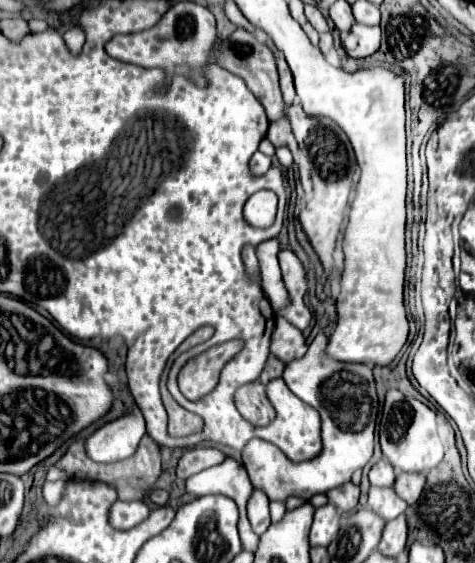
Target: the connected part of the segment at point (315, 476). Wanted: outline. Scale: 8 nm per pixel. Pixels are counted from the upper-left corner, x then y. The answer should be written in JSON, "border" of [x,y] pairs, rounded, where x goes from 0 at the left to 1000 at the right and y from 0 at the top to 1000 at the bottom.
{"border":[[[680,590],[667,593],[651,615],[646,632],[608,643],[596,661],[596,675],[604,679],[608,693],[676,735],[676,806],[659,817],[621,824],[604,817],[600,806],[571,785],[545,778],[528,782],[512,796],[512,828],[528,849],[528,860],[558,874],[566,888],[600,888],[604,881],[651,888],[663,877],[714,867],[731,860],[743,838],[764,831],[785,810],[785,767],[798,732],[785,654],[777,647],[701,639],[688,632],[684,611],[688,597]]]}

